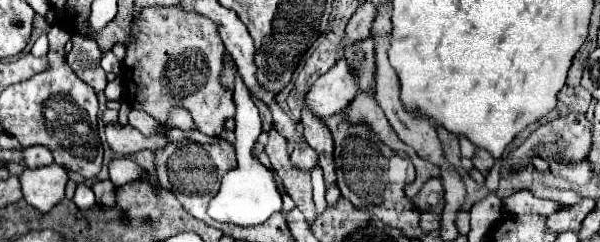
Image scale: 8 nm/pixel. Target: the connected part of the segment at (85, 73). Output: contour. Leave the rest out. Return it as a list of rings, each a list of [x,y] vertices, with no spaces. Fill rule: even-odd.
[[[77,34],[71,38],[71,41],[73,50],[66,56],[67,64],[97,94],[103,92],[105,86],[107,86],[107,74],[99,66],[99,58],[101,58],[99,46],[95,46],[95,42],[91,42],[90,39],[84,39],[82,36],[77,36]]]

